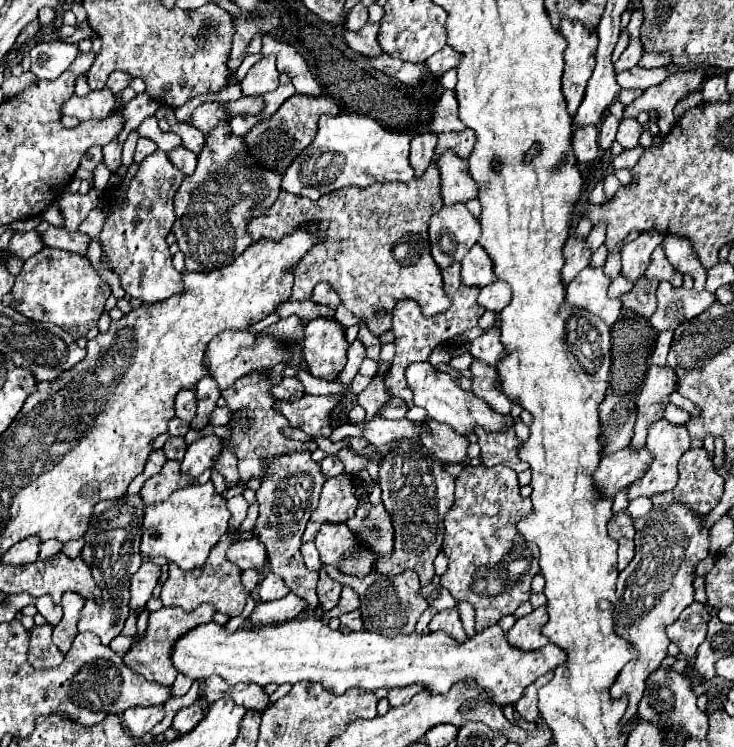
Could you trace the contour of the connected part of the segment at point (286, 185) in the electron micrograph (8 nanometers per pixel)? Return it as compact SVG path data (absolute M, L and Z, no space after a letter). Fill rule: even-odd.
M321 115L319 131L313 143L305 147L287 167L281 189L297 197L317 201L323 195L349 185L369 187L381 181L411 181L413 169L409 165L409 141L411 135L387 131L375 119L365 115Z

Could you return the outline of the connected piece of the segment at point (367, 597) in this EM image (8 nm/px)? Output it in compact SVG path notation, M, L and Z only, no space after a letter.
M325 567L325 569L329 573L329 577L333 577L341 585L347 585L359 593L361 613L363 613L363 621L365 621L367 631L373 631L373 633L379 633L385 637L397 637L401 633L411 635L415 631L417 619L429 607L421 595L419 577L413 571L403 571L395 577L373 573L373 577L357 579L357 577L341 577L341 573L337 573L337 569L333 569L333 567Z

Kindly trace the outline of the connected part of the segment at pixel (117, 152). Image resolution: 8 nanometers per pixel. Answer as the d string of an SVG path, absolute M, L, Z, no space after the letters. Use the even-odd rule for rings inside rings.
M117 139L103 147L103 157L105 157L105 165L107 165L111 171L115 171L115 169L121 165L121 145L119 145Z

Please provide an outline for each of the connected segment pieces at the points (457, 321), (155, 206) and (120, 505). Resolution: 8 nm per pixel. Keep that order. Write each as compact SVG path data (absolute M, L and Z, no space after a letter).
M451 265L449 269L441 271L443 273L443 279L445 279L445 293L447 297L453 301L451 309L447 313L441 313L441 317L433 317L433 319L427 319L427 317L421 317L421 309L417 309L417 303L415 301L401 301L401 305L397 305L397 309L393 311L393 333L395 333L395 359L391 363L391 369L389 373L385 375L385 383L391 391L391 395L400 397L406 402L410 402L413 399L413 393L405 385L405 367L413 361L427 361L429 353L441 345L441 343L447 343L451 341L455 335L471 329L477 325L477 319L485 313L485 309L481 309L477 305L477 293L479 293L479 287L465 287L461 285L461 277L459 277L459 271L461 271L461 265Z
M155 151L139 163L135 177L129 181L125 195L119 189L109 189L103 195L107 203L107 219L99 241L103 249L103 265L119 275L127 295L139 297L143 303L157 303L181 293L181 273L173 267L165 235L173 227L173 197L183 181L183 173L173 167L163 151Z
M125 493L117 499L99 501L93 507L93 515L89 521L91 531L87 529L85 533L85 547L81 551L81 557L85 557L85 561L89 561L89 567L93 569L93 579L101 589L101 603L97 603L95 597L87 597L85 609L81 613L83 617L79 621L79 631L95 633L103 645L109 645L111 639L121 633L125 619L131 613L129 583L143 563L143 557L139 553L139 541L143 533L143 509L145 505L139 493Z

